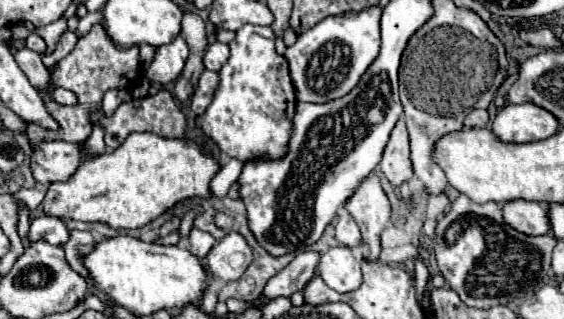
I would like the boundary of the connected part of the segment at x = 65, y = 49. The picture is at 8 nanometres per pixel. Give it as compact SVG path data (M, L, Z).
M66 30L66 32L60 36L60 40L58 40L56 48L52 50L52 54L42 54L42 62L44 62L46 66L54 66L54 64L58 64L66 54L70 54L70 50L74 50L76 42L78 42L76 32Z

